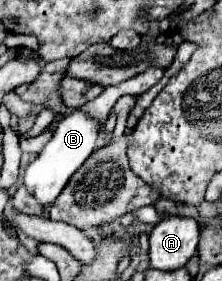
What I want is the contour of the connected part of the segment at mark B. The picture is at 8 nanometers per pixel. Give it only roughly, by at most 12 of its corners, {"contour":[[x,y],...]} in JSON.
{"contour":[[67,114],[25,168],[43,216],[97,146],[99,124]]}

